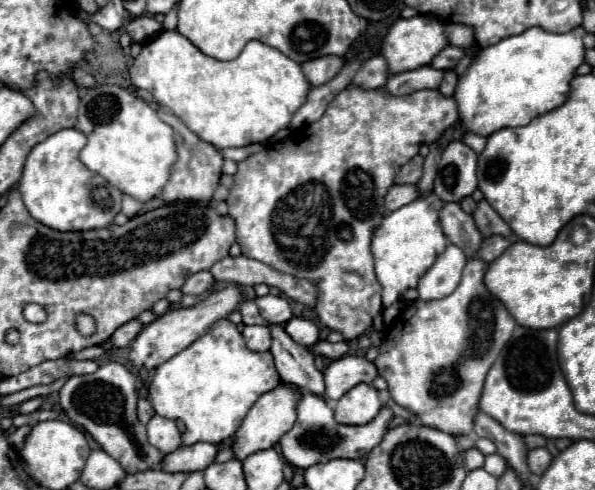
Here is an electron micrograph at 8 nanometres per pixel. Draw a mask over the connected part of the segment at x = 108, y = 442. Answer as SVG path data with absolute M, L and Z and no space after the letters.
M117 362L99 366L97 372L87 376L69 378L59 390L59 404L69 420L85 428L101 448L115 456L127 474L141 470L159 470L163 452L147 442L145 426L137 418L137 386L133 374Z

